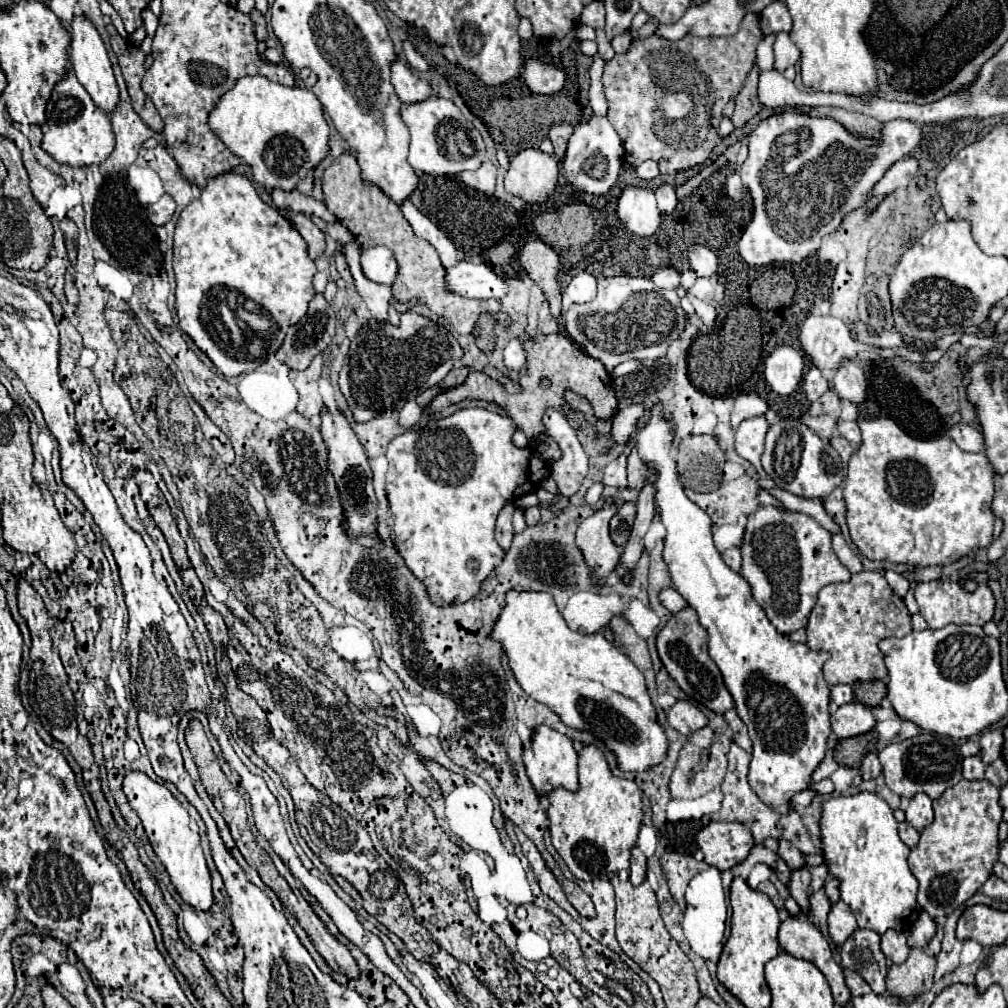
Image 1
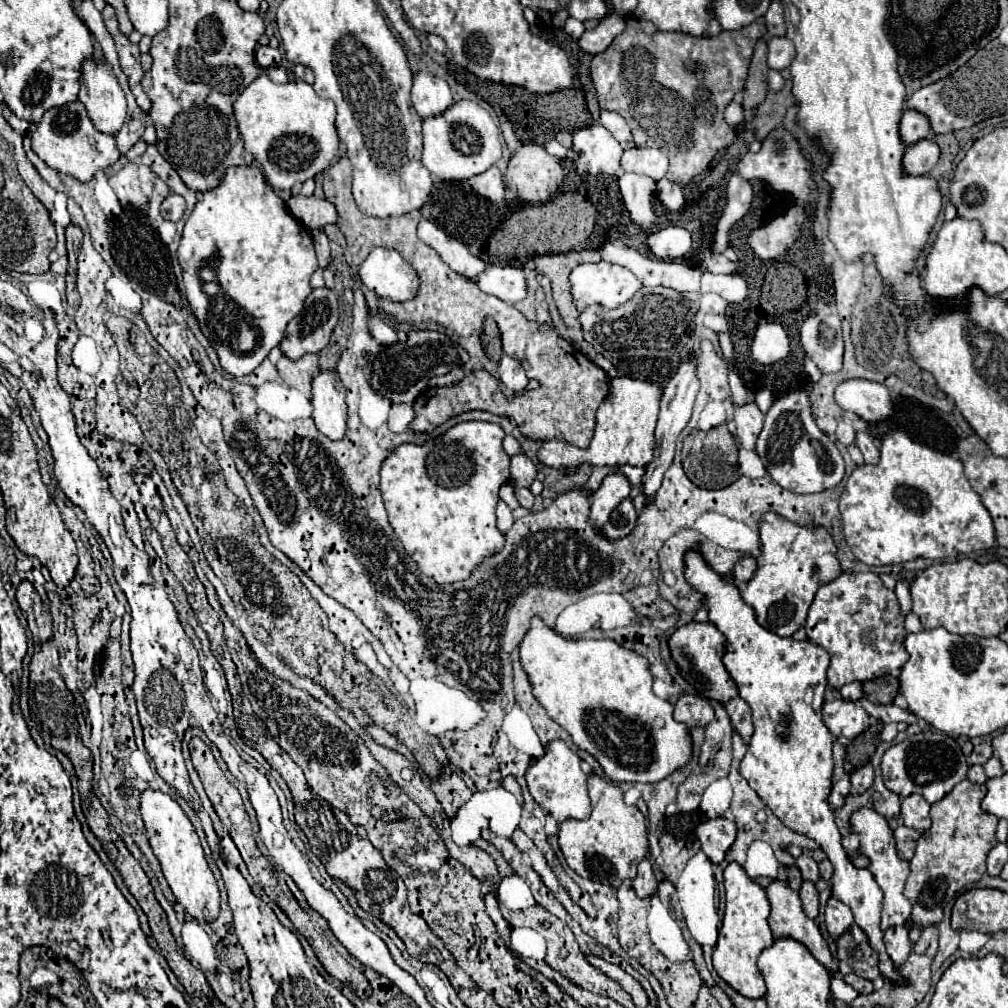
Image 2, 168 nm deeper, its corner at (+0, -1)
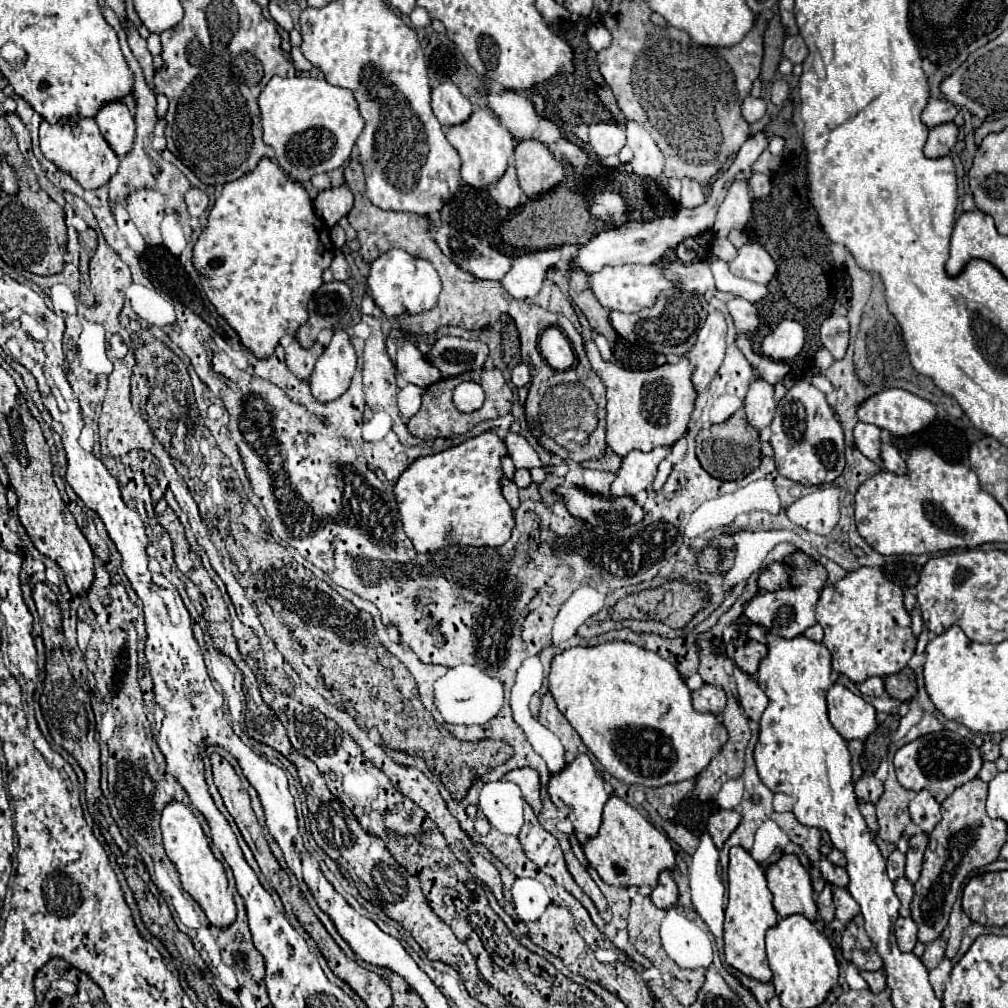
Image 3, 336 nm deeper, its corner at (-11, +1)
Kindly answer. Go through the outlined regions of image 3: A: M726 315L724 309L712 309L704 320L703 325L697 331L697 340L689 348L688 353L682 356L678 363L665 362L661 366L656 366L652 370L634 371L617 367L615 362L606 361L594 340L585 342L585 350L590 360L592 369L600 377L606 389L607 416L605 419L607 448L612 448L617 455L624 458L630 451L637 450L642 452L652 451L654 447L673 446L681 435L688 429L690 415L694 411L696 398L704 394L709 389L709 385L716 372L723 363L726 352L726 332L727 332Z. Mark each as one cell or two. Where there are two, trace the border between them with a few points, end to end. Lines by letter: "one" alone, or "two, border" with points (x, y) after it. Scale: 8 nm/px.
A: two, border (685, 356), (693, 368), (691, 381), (698, 394)

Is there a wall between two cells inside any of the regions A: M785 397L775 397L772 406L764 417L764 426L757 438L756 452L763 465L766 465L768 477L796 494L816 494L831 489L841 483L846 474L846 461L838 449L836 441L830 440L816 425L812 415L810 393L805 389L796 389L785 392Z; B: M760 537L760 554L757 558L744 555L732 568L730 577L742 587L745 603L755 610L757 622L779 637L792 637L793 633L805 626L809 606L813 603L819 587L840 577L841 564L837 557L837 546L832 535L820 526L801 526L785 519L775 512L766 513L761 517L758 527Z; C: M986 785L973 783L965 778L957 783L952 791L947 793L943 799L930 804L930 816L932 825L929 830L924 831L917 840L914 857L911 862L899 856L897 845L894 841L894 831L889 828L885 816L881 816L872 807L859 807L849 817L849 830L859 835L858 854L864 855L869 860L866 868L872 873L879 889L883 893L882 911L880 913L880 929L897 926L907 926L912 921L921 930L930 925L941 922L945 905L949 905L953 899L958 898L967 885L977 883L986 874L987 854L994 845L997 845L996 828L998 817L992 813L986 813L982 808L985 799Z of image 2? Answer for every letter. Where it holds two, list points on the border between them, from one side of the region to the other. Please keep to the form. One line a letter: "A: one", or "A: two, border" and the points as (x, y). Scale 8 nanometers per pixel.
A: one
B: two, border (756, 558), (754, 571), (746, 583), (742, 585)
C: two, border (910, 862), (903, 893), (911, 903), (911, 920)

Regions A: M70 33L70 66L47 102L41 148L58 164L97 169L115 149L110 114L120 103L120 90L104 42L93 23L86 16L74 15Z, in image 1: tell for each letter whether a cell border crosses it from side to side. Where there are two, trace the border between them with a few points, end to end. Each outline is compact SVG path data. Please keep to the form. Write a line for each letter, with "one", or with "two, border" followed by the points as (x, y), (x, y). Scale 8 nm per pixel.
A: two, border (70, 65), (73, 75), (92, 101), (109, 115)

